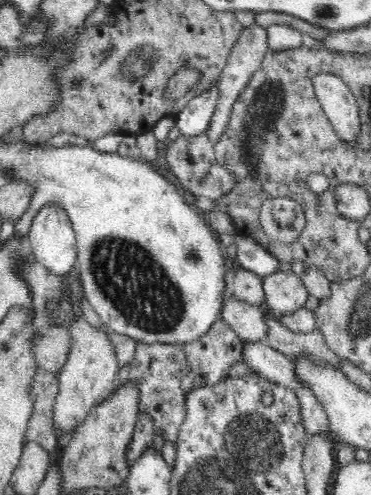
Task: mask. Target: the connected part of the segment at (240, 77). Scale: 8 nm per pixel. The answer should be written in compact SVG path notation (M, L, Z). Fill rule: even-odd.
M257 23L247 25L247 27L242 26L239 39L237 39L237 43L235 44L235 47L233 47L231 57L229 57L220 73L220 75L223 76L223 83L221 83L219 100L215 112L212 115L212 122L206 129L206 133L213 143L226 124L228 113L230 112L236 95L244 88L244 85L248 82L249 76L260 66L262 59L265 57L265 50L266 31L264 28Z

